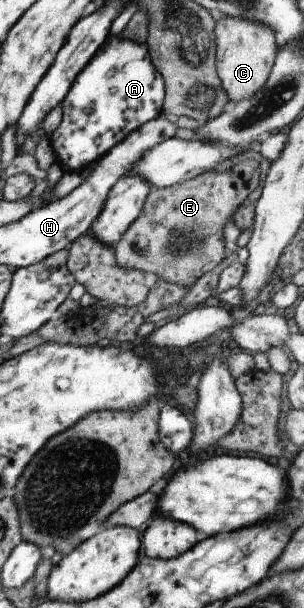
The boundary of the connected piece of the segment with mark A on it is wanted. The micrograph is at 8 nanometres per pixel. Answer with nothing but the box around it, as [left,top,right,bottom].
[50,34,164,172]

